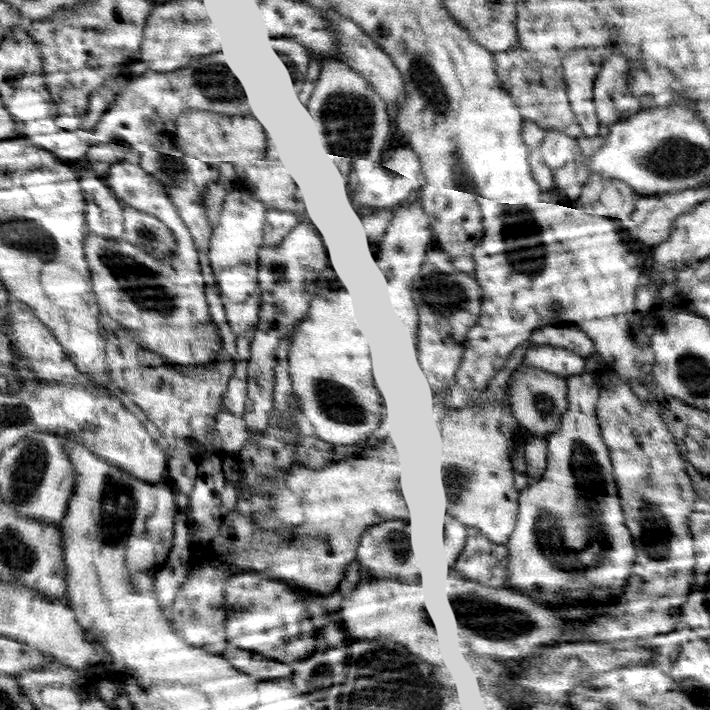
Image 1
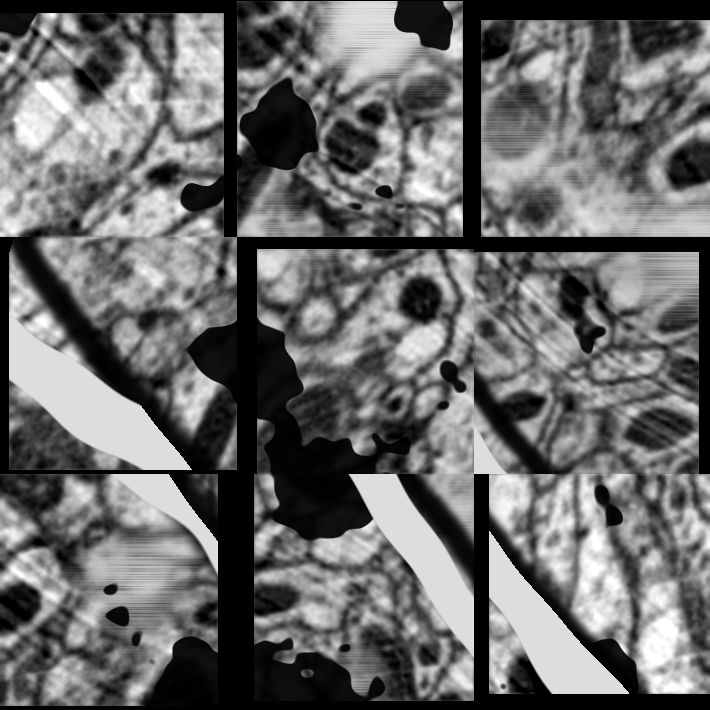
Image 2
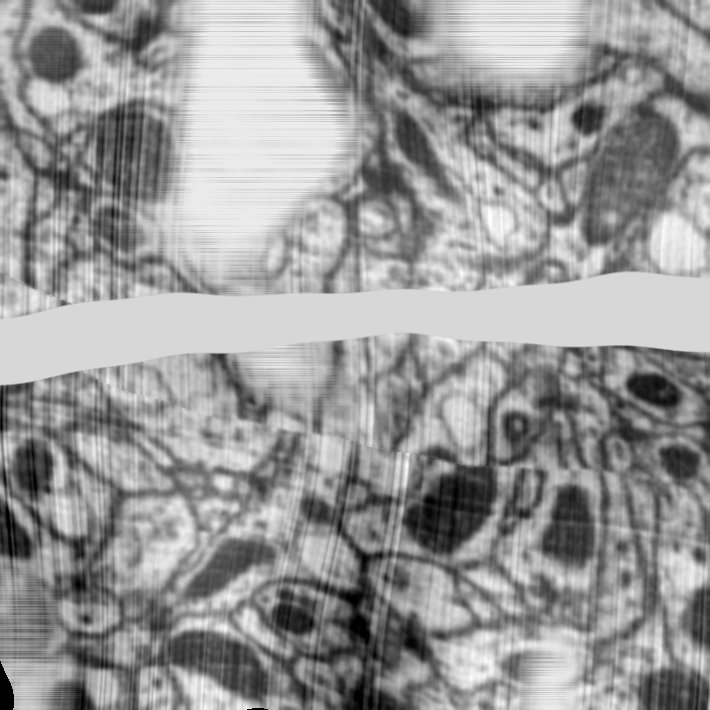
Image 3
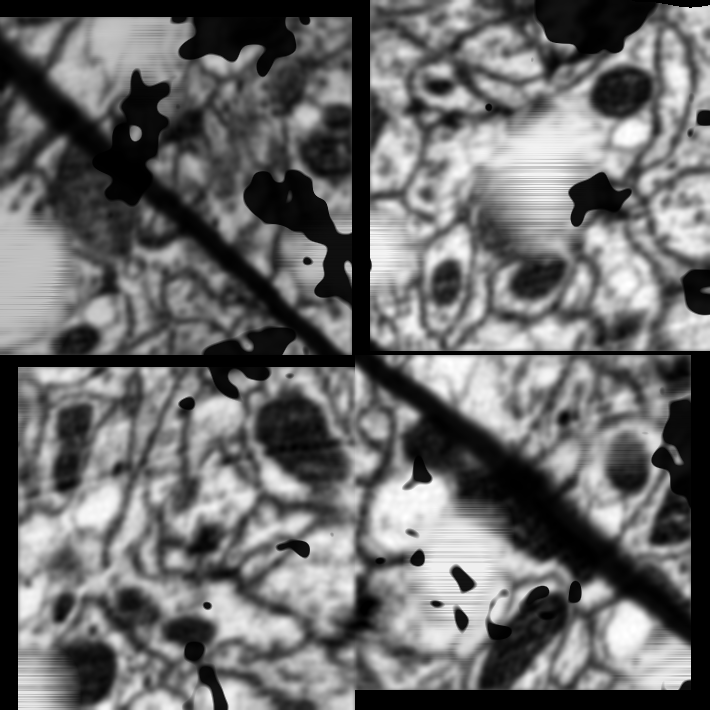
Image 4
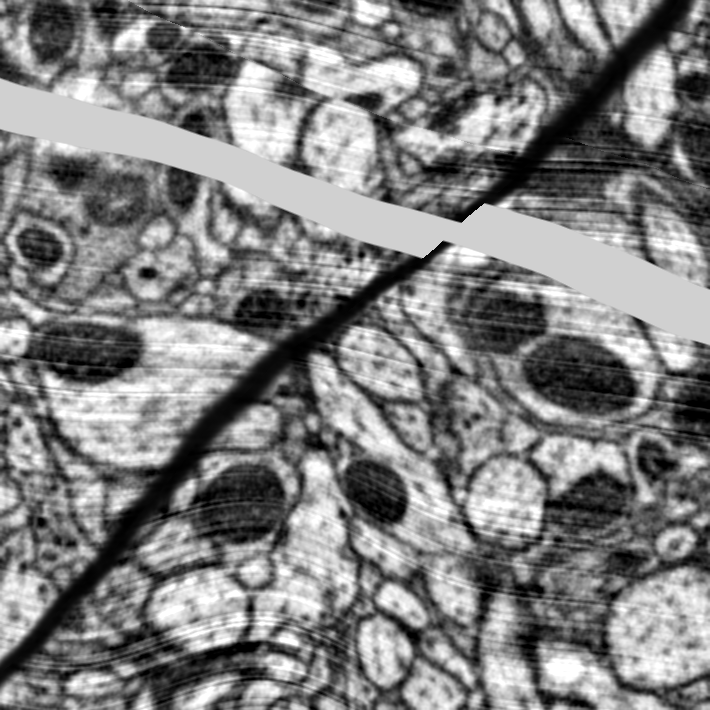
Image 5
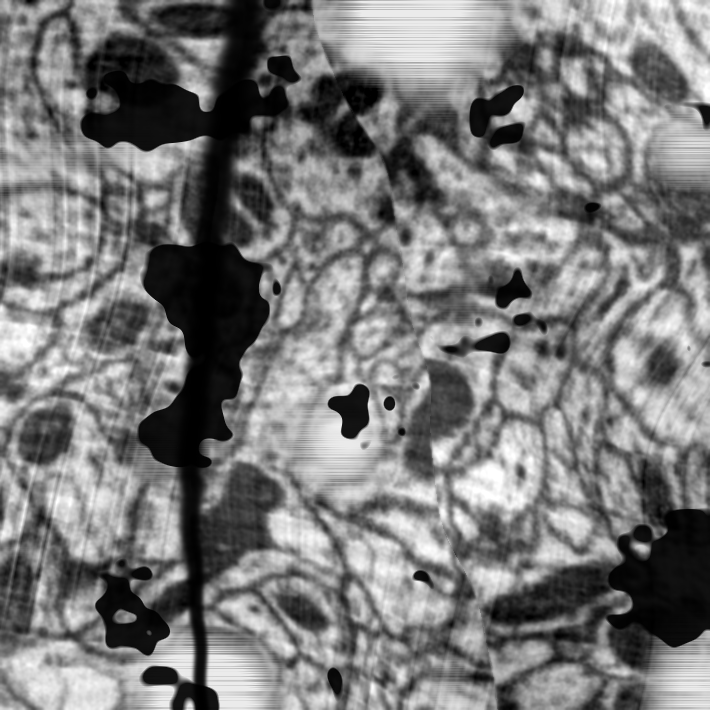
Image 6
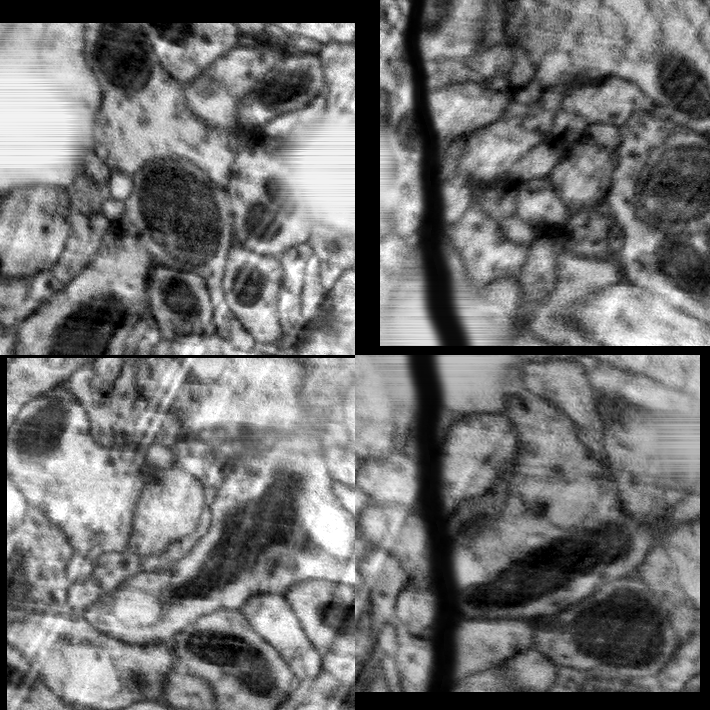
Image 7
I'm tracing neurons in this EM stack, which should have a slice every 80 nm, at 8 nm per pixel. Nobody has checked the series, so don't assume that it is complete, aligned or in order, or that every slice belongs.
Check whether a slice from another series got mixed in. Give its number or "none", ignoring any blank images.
5

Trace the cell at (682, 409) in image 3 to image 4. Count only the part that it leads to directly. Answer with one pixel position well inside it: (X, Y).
(93, 331)

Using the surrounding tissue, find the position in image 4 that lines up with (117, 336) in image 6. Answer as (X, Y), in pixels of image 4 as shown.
(618, 333)

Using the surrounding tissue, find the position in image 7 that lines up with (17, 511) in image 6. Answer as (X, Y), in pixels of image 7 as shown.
(14, 512)

